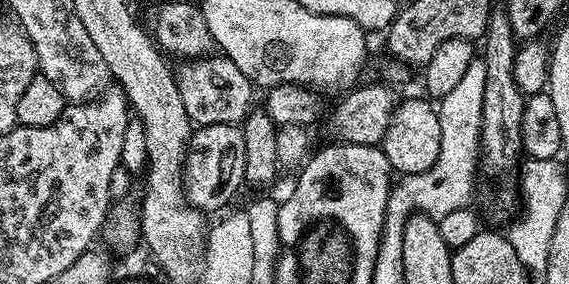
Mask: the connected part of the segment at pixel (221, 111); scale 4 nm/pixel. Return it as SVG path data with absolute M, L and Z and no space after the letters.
M204 56L183 63L177 71L179 95L182 96L183 107L191 121L201 126L210 124L243 123L253 109L254 84L245 76L240 68L229 58L223 56Z

